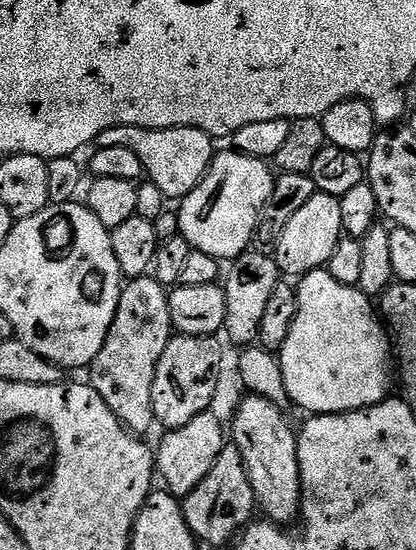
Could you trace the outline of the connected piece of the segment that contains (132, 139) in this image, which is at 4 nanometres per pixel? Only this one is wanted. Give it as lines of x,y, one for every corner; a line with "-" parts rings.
115,126
104,128
98,134
98,148
125,147
133,151
141,161
146,180
151,181
163,193
164,198
182,199
190,195
193,187
209,171
217,152
216,142
205,131
193,127
172,129
146,129
145,127

